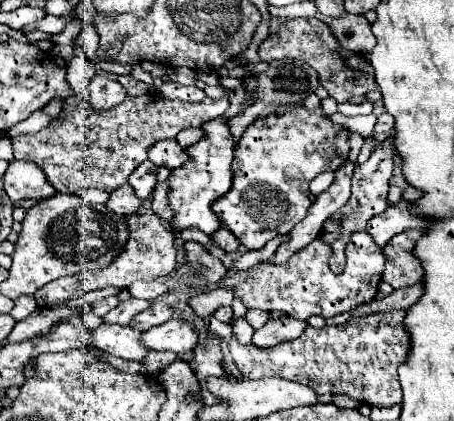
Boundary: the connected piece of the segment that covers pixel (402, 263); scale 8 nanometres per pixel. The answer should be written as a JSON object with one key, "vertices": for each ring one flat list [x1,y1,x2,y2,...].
{"vertices":[[411,229,411,235,403,237,401,233,383,247,385,271,383,271,381,280,389,283,394,289,415,285,423,277,423,267,419,259,415,259,411,253,419,237,421,237,421,231]]}

